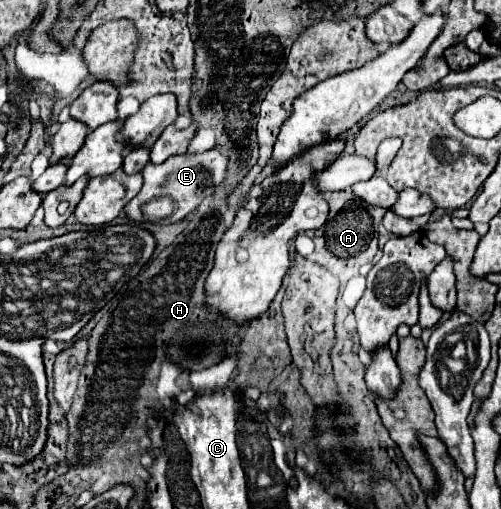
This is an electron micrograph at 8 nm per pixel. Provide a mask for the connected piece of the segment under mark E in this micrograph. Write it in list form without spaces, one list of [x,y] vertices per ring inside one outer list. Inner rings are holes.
[[[212,147],[204,153],[184,153],[184,155],[172,155],[170,159],[166,159],[160,165],[148,163],[142,169],[144,175],[144,185],[140,189],[140,193],[126,205],[126,213],[132,221],[142,223],[146,221],[146,215],[142,213],[142,205],[156,199],[156,197],[170,197],[174,201],[174,213],[170,217],[164,219],[164,223],[176,223],[182,221],[190,211],[194,211],[206,197],[210,197],[214,193],[214,189],[224,181],[226,177],[226,169],[228,169],[228,155],[224,155],[218,147]]]

